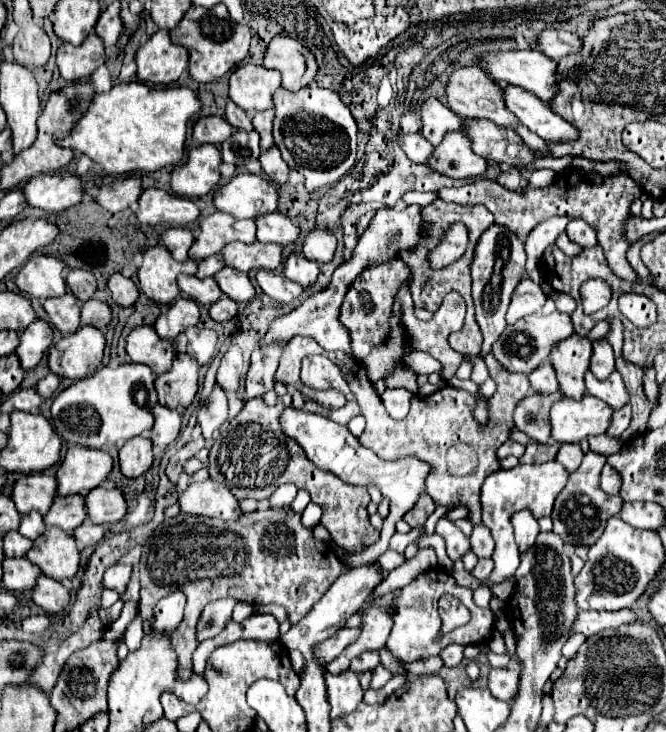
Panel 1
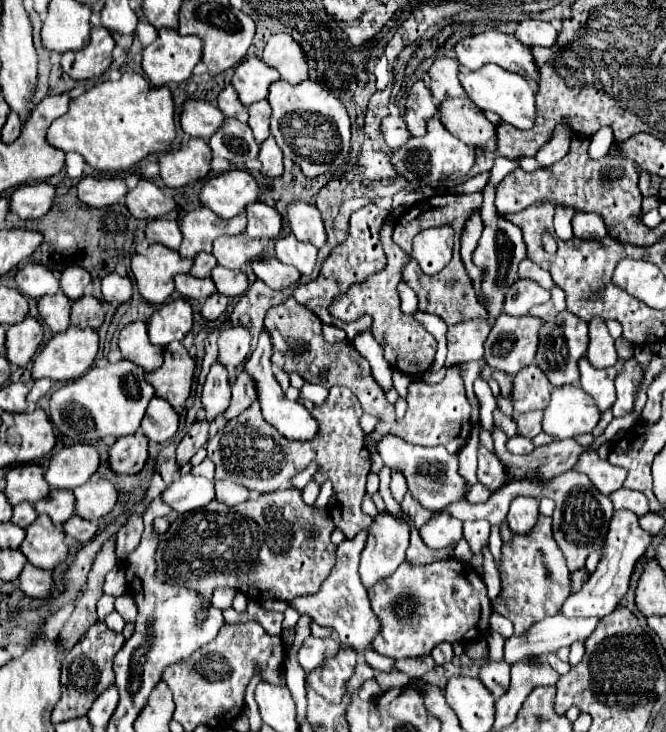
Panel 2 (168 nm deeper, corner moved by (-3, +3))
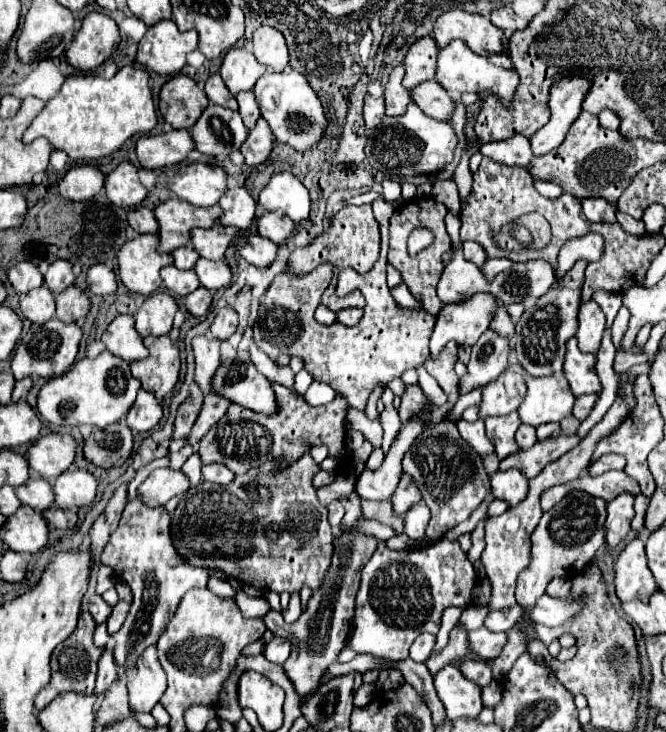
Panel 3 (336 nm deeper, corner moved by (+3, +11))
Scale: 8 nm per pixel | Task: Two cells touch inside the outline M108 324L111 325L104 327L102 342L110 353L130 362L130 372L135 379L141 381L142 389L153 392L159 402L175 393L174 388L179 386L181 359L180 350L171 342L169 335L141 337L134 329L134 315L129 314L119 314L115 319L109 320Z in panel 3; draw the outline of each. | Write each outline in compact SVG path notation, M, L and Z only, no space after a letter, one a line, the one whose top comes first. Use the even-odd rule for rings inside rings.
M119 314L115 319L108 321L109 327L104 327L102 342L110 353L122 357L125 361L133 362L148 357L149 350L145 347L144 338L134 329L134 315Z
M169 335L144 338L148 357L130 362L133 377L141 381L142 389L153 392L159 402L175 393L174 388L179 386L180 350L171 341Z

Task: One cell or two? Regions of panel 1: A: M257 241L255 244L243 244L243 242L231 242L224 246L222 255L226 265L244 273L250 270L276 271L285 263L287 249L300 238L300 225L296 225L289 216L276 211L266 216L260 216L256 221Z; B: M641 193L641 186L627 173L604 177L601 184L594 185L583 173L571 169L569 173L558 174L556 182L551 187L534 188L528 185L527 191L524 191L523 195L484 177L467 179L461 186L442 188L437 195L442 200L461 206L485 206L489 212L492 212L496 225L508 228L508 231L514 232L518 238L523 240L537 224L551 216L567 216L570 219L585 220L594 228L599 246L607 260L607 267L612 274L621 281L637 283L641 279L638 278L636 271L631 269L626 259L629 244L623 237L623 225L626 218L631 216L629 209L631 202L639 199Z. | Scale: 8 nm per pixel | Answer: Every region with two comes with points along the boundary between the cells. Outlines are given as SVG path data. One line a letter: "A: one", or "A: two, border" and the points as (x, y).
A: two, border (257, 241), (280, 243), (287, 248)
B: one

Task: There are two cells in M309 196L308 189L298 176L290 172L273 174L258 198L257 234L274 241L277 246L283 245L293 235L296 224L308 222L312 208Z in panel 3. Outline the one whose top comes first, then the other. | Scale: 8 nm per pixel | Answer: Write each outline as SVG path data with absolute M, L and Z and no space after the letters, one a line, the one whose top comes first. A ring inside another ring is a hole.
M290 172L273 174L269 184L266 184L266 187L260 191L258 198L259 211L283 212L295 224L304 224L304 222L308 222L312 208L312 201L309 196L308 189L298 176Z
M259 211L256 223L257 234L274 241L277 246L283 245L296 229L295 222L283 212Z

